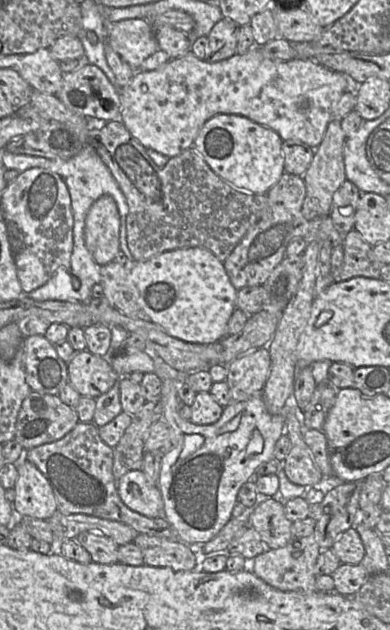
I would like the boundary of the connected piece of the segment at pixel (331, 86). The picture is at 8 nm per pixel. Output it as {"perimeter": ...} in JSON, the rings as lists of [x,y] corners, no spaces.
{"perimeter":[[[254,46],[244,54],[209,62],[192,53],[171,59],[153,71],[136,71],[129,83],[119,88],[121,114],[119,120],[130,134],[146,149],[153,149],[169,158],[191,148],[204,123],[218,114],[236,114],[271,128],[282,140],[298,139],[317,148],[325,135],[333,111],[345,92],[356,93],[358,84],[349,75],[331,70],[311,58],[295,58],[289,61],[265,57],[260,46]]]}

